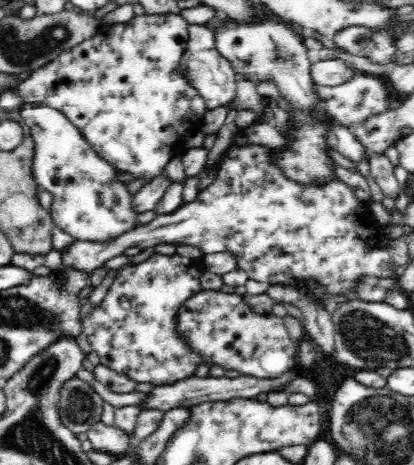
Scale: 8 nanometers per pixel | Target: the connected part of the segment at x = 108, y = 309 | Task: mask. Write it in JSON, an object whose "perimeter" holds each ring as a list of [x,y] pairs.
{"perimeter":[[[154,253],[143,262],[121,268],[105,299],[82,319],[82,332],[87,335],[92,350],[99,356],[100,364],[130,377],[135,382],[152,383],[153,386],[171,385],[195,376],[197,367],[203,364],[203,358],[179,337],[175,321],[183,303],[202,291],[199,277],[201,272],[195,259],[177,253],[172,255]]]}

